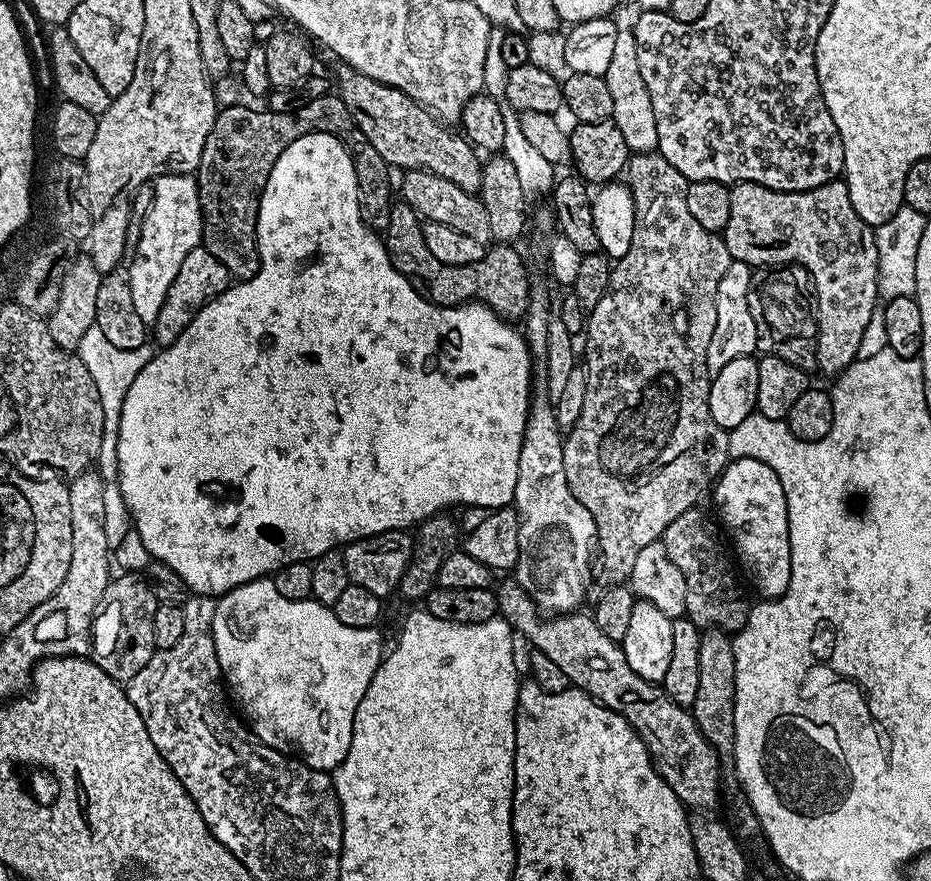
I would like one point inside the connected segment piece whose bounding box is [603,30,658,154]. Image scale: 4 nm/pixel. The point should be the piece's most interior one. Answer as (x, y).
(633, 113)

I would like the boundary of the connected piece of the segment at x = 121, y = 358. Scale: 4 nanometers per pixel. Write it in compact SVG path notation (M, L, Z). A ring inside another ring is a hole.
M92 326L86 330L86 334L80 339L80 344L76 349L77 355L90 371L90 376L94 380L95 388L98 390L103 410L103 434L102 442L99 444L99 454L96 459L96 468L105 483L112 484L119 479L117 448L118 430L121 429L122 402L125 400L126 390L130 388L130 383L134 382L138 370L152 360L154 355L153 347L147 343L134 350L121 350L118 346L112 345L106 334L97 326Z

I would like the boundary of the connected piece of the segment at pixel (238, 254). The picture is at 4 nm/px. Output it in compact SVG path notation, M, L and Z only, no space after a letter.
M329 94L315 98L308 105L304 105L292 113L276 113L269 110L259 112L256 108L247 108L246 104L241 102L221 107L217 111L214 122L210 126L210 134L206 134L206 146L202 146L200 167L194 172L196 183L200 185L200 201L204 207L202 246L207 252L214 254L214 258L218 258L218 262L222 262L222 266L226 266L229 277L240 278L259 268L260 257L256 254L256 215L260 209L260 191L264 189L266 178L270 174L270 170L274 170L274 162L278 162L282 150L286 150L286 146L290 146L290 142L294 142L306 134L328 132L330 135L338 137L348 147L358 178L362 208L369 217L380 215L383 217L392 208L394 198L392 198L391 174L393 175L393 173L390 171L390 165L386 162L386 158L382 158L382 154L378 154L378 150L374 150L370 138L366 138L366 134L362 134L362 130L358 130L350 110L346 110L346 102L342 102L340 95Z

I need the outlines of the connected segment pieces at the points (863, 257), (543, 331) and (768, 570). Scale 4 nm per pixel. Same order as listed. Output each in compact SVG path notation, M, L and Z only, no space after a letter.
M837 178L817 188L811 188L805 192L775 192L761 184L741 180L731 185L730 194L730 222L726 222L723 230L723 238L730 250L733 260L741 260L753 266L783 266L785 264L799 264L808 271L812 277L814 299L818 313L818 331L816 334L816 368L824 371L829 378L835 377L844 371L853 360L861 355L860 343L864 340L864 331L872 324L872 311L876 308L878 293L876 283L878 282L878 246L876 245L876 233L873 225L864 219L861 209L854 202L850 202L850 190L843 179Z
M533 287L522 332L532 354L532 399L518 458L518 486L514 507L518 517L518 558L514 582L544 614L571 614L581 607L588 584L593 583L594 553L598 548L594 518L570 490L562 466L564 442L548 391L548 326L552 315L547 294Z
M742 458L741 460L729 459L727 466L724 468L723 472L716 477L714 481L714 493L716 492L716 500L720 503L720 520L719 523L722 525L724 523L723 531L726 533L728 531L727 539L730 541L732 539L732 544L736 547L735 555L738 557L738 564L741 569L742 567L748 571L748 576L752 579L752 584L761 592L761 597L764 598L775 598L786 594L786 586L790 586L790 534L788 533L788 511L786 510L786 494L782 494L782 482L778 478L778 474L774 474L774 470L770 470L770 466L766 466L766 462L761 460L755 460L754 458Z

